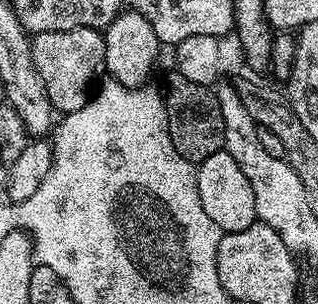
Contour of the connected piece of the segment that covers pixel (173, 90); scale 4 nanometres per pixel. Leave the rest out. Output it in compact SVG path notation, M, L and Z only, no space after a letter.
M171 72L167 87L162 87L161 93L169 120L169 136L173 140L173 148L177 148L182 158L198 164L213 156L213 152L223 149L225 120L221 120L221 108L215 99L214 89L193 84L193 80L185 80L185 76Z

